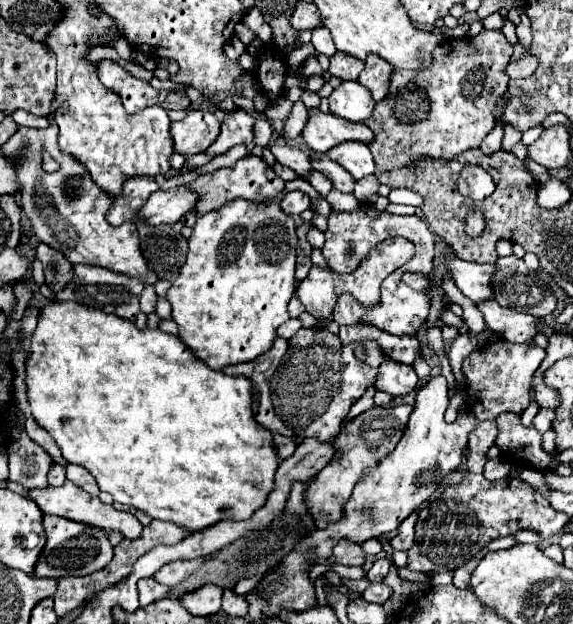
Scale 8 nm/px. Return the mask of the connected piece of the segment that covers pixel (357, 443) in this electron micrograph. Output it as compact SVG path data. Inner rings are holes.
M413 405L373 407L371 411L359 415L355 423L347 423L347 431L343 431L343 435L339 437L339 453L335 453L335 459L317 475L313 483L309 483L307 489L307 507L317 527L325 527L331 519L339 519L339 515L343 515L343 507L351 497L355 483L367 467L373 467L395 449L403 431L407 429L411 411Z

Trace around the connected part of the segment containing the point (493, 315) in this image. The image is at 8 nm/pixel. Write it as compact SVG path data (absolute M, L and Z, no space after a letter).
M497 301L483 303L483 309L479 309L485 317L485 325L503 335L503 339L511 343L529 343L539 333L539 325L543 325L543 319L537 319L529 313L517 313L507 307L501 307Z

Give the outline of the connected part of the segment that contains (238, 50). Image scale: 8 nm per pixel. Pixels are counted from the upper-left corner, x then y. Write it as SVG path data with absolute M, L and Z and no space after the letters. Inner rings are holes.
M232 36L229 41L227 41L223 47L225 54L232 61L237 61L239 56L245 52L244 45L236 36ZM233 40L233 41L231 41Z

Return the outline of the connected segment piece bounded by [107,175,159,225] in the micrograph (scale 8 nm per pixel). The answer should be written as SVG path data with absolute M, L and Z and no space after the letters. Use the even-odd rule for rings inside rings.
M149 175L127 179L123 183L121 197L115 197L109 211L107 211L107 221L111 225L119 225L119 223L135 219L137 211L146 203L153 191L157 191L157 189L159 189L157 181Z

